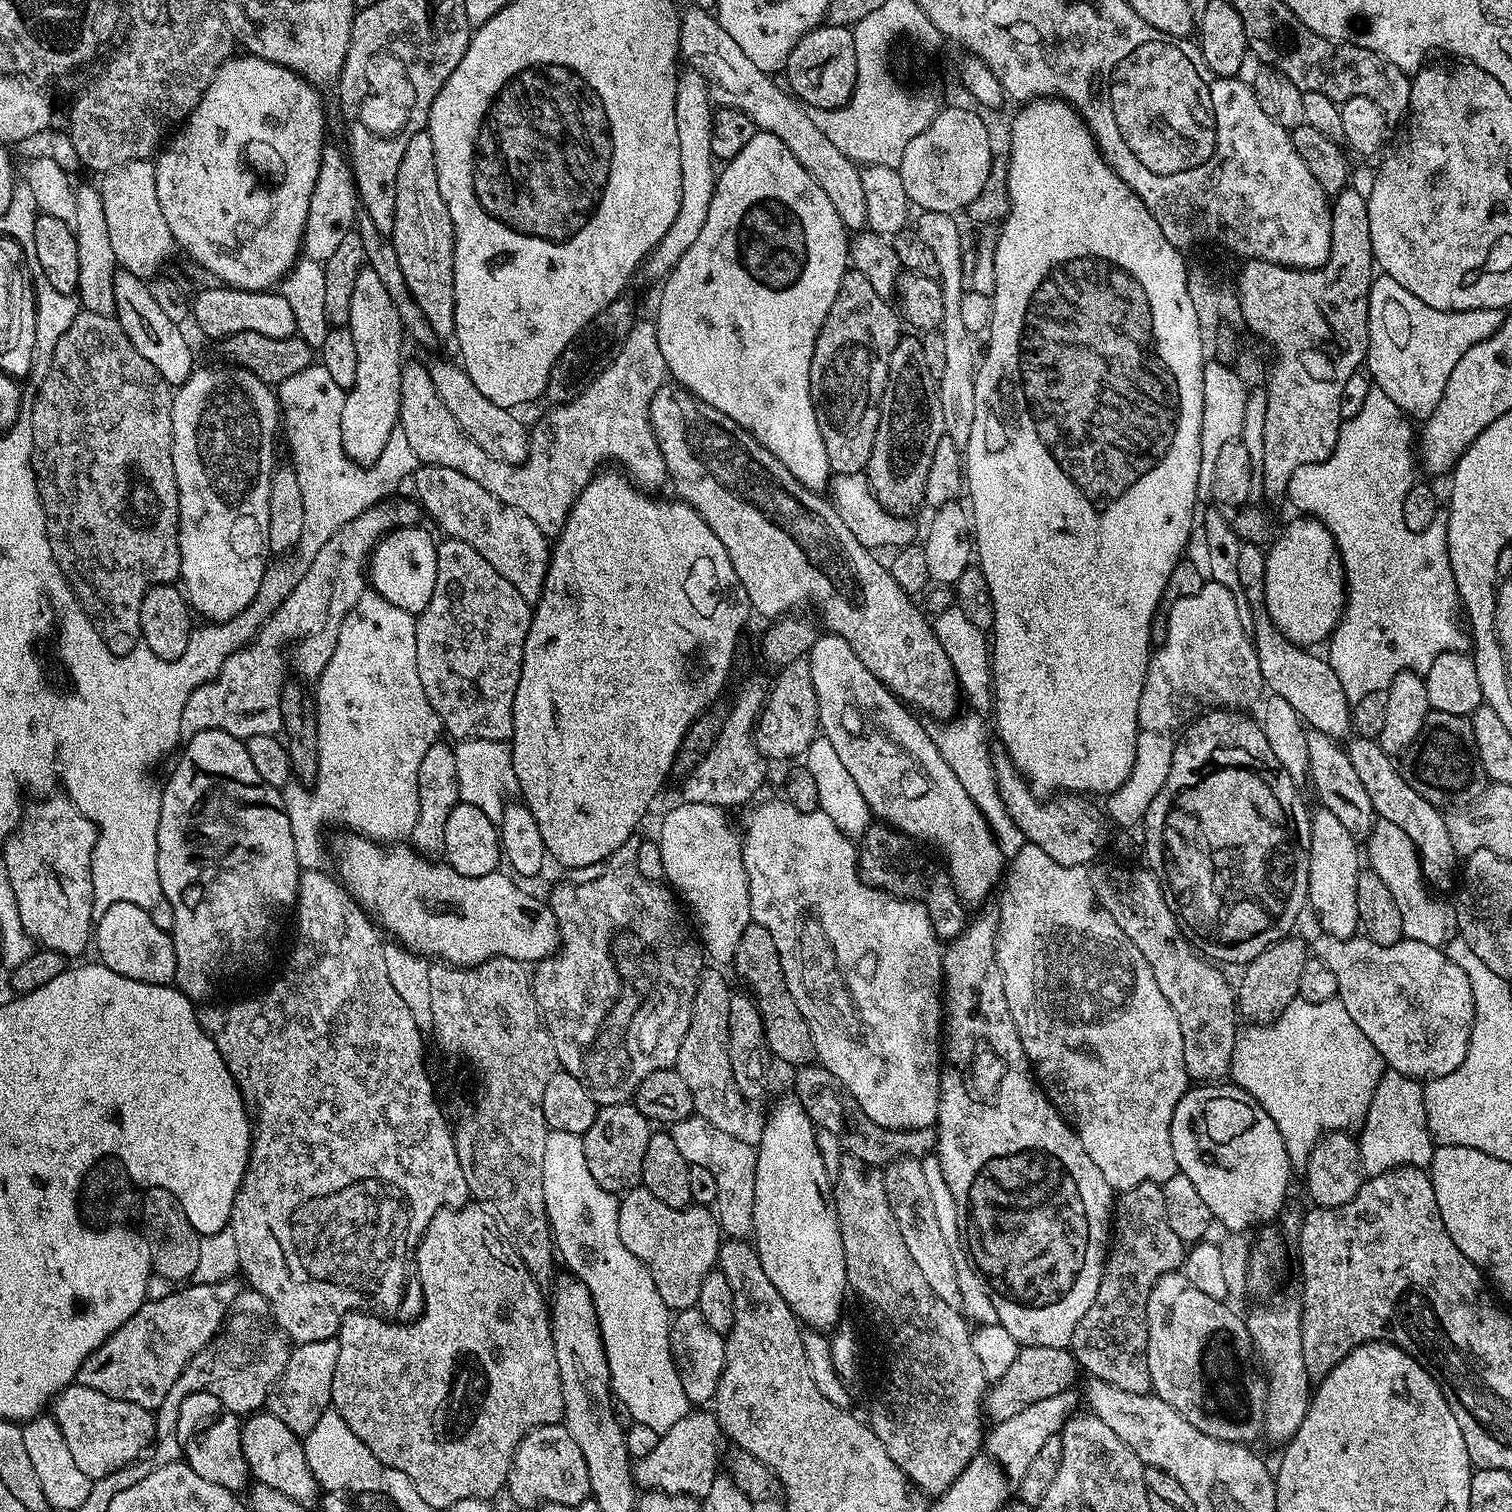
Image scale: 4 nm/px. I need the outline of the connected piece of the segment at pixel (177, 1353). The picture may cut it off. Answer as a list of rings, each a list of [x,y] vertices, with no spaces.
[[[238,1281],[192,1282],[189,1288],[177,1287],[166,1298],[145,1299],[144,1305],[82,1362],[75,1383],[122,1402],[134,1402],[134,1406],[160,1408],[190,1358],[204,1349],[224,1325],[234,1298],[242,1291]]]

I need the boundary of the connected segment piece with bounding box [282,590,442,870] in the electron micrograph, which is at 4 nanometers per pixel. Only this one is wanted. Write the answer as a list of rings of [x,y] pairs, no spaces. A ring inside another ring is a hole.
[[[365,590],[362,598],[346,614],[346,622],[342,622],[342,630],[338,634],[338,646],[334,646],[334,654],[330,654],[330,660],[326,662],[326,668],[322,670],[320,679],[314,684],[314,703],[316,717],[318,718],[318,778],[310,790],[299,782],[289,782],[284,785],[282,795],[284,797],[284,813],[290,818],[290,831],[294,833],[294,854],[298,854],[298,862],[301,869],[320,870],[324,865],[324,840],[320,835],[324,832],[324,824],[331,820],[337,820],[345,824],[345,829],[353,833],[367,836],[377,842],[400,842],[411,837],[414,826],[418,822],[418,766],[422,766],[422,757],[426,750],[437,743],[441,735],[442,725],[434,706],[426,698],[426,690],[422,690],[422,678],[418,678],[418,662],[416,661],[416,616],[413,613],[402,610],[386,598],[382,598],[375,590]]]

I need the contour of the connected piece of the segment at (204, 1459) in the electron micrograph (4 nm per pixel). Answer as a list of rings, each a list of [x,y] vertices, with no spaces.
[[[209,1392],[190,1394],[182,1402],[178,1414],[178,1438],[184,1444],[184,1460],[194,1470],[194,1474],[202,1474],[206,1482],[218,1482],[218,1486],[237,1494],[243,1493],[250,1484],[250,1471],[242,1450],[241,1427],[241,1417],[225,1408],[220,1399]]]

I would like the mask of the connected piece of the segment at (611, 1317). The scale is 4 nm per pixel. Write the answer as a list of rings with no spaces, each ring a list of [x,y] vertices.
[[[549,1131],[546,1154],[542,1158],[542,1190],[546,1198],[548,1226],[552,1230],[559,1259],[563,1267],[565,1264],[568,1267],[565,1269],[581,1280],[592,1295],[606,1350],[608,1379],[613,1396],[626,1402],[635,1423],[650,1426],[650,1430],[658,1433],[670,1430],[674,1422],[686,1418],[690,1411],[689,1400],[672,1360],[670,1309],[666,1302],[662,1302],[662,1294],[658,1294],[658,1286],[654,1286],[650,1270],[646,1270],[646,1266],[638,1258],[634,1258],[634,1254],[630,1254],[626,1246],[622,1246],[622,1238],[618,1234],[620,1201],[617,1193],[608,1192],[598,1186],[598,1182],[594,1182],[594,1174],[590,1174],[590,1166],[586,1166],[583,1136]]]

